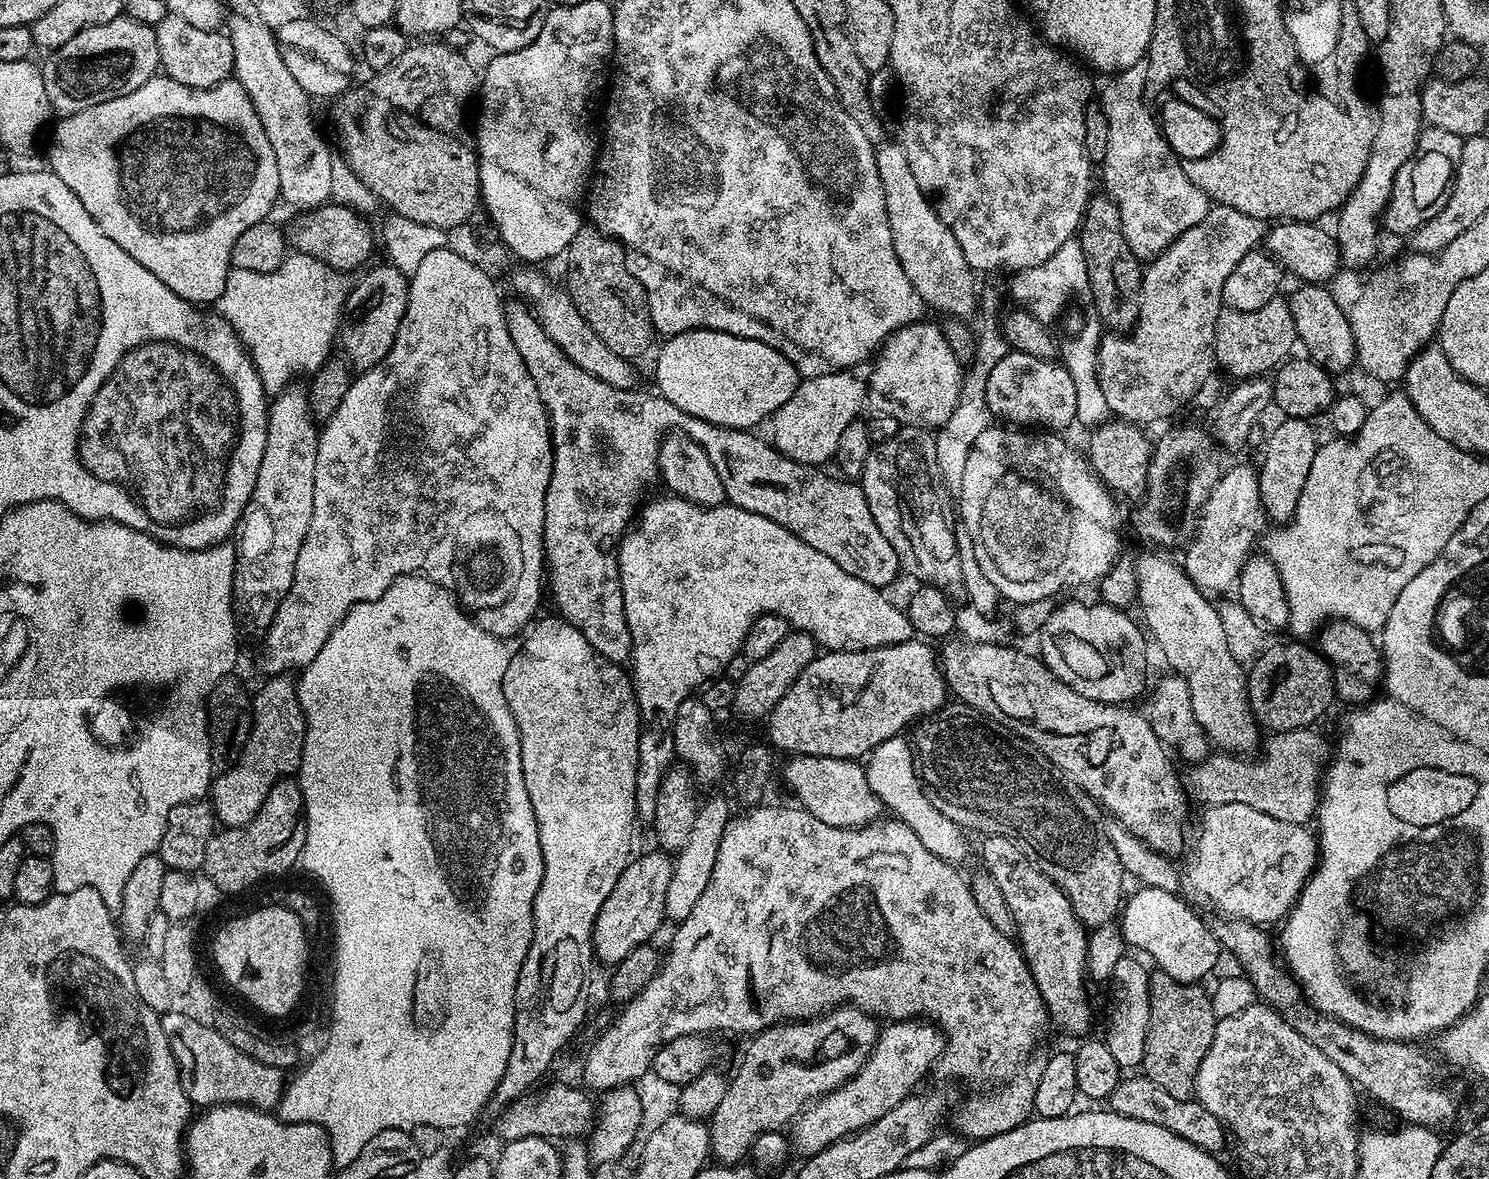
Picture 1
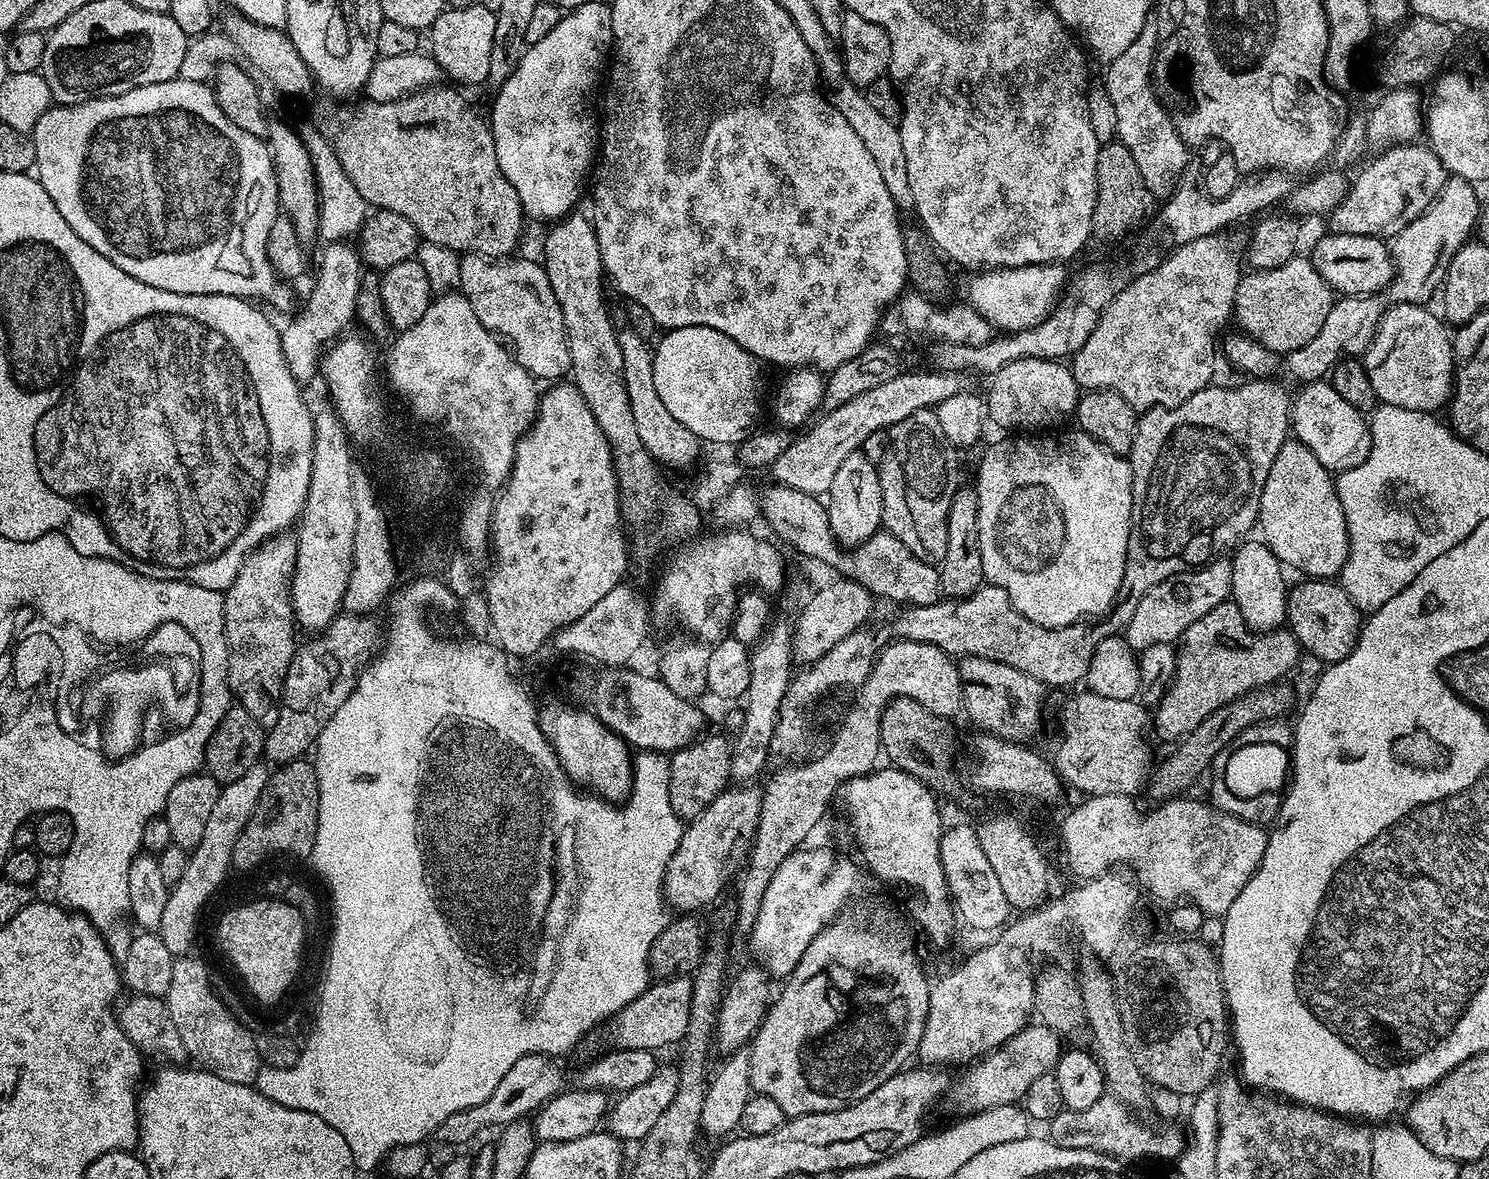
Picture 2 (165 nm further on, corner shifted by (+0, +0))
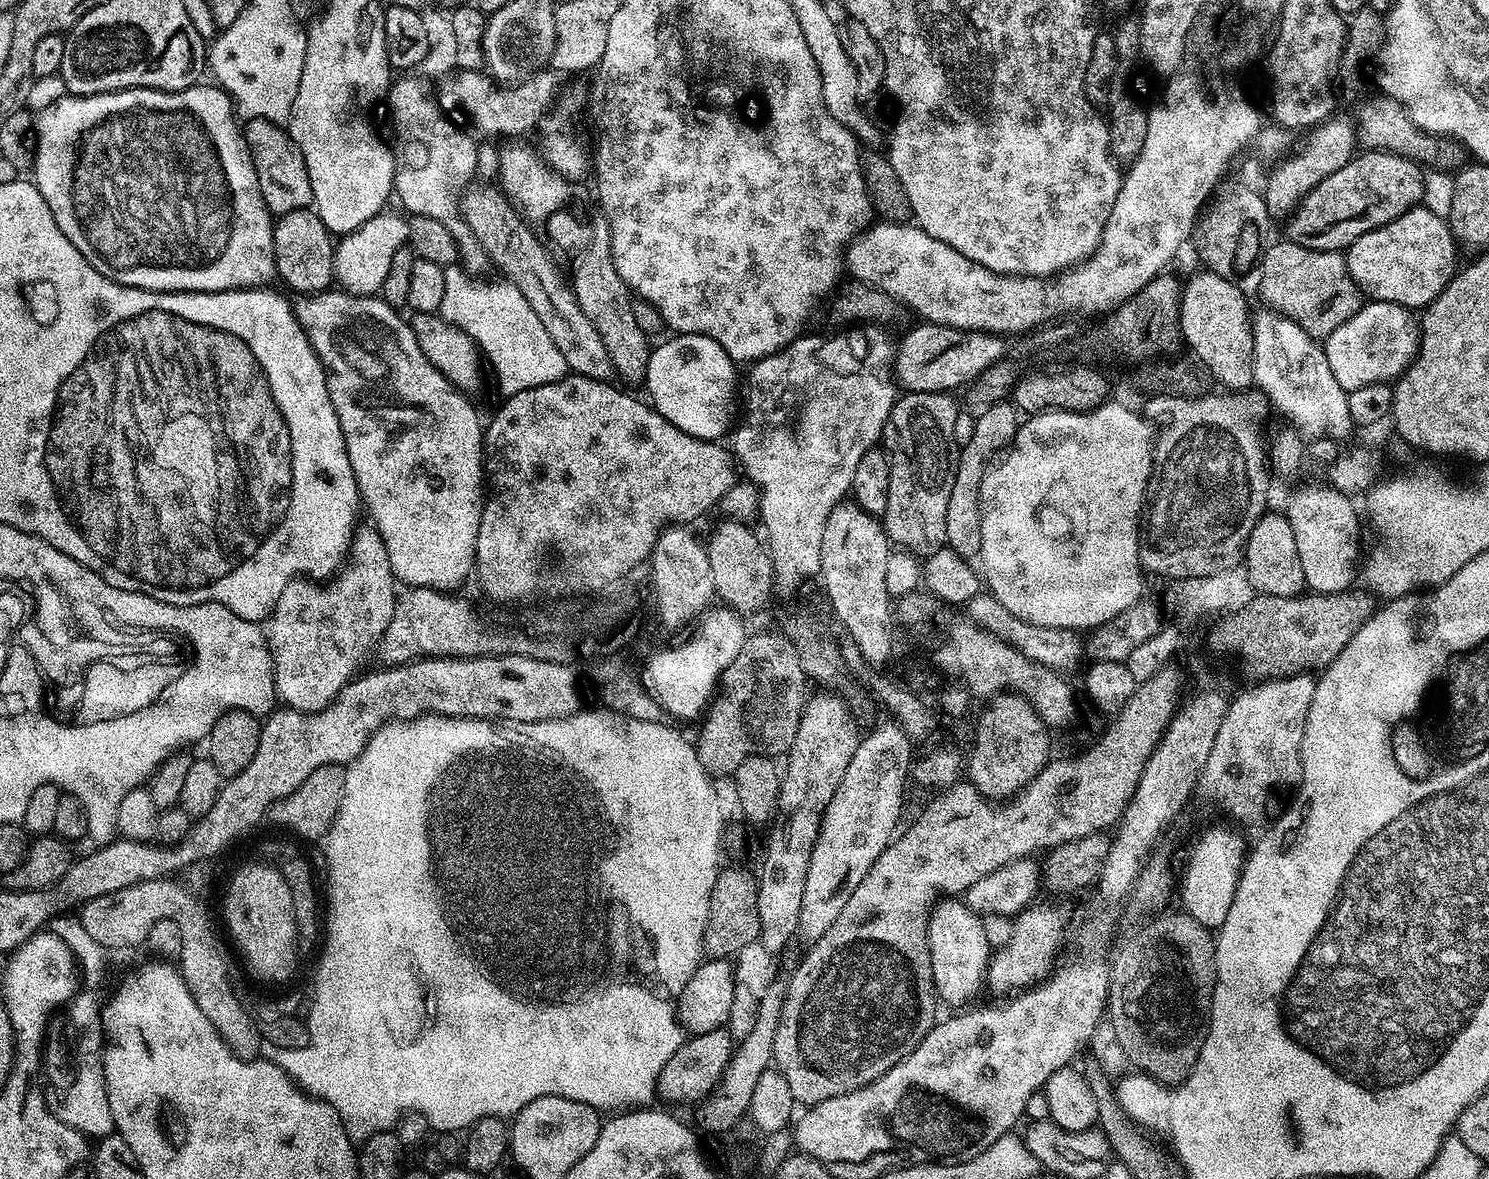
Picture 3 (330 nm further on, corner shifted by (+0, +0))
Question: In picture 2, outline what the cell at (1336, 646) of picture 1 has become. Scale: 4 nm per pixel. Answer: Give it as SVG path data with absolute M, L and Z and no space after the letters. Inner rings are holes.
M1304 578L1301 584L1294 583L1287 589L1287 623L1290 631L1296 636L1301 649L1318 659L1324 660L1325 665L1336 664L1346 658L1354 650L1356 640L1360 637L1362 627L1362 612L1356 607L1355 602L1346 594L1346 590L1339 583L1331 579Z

